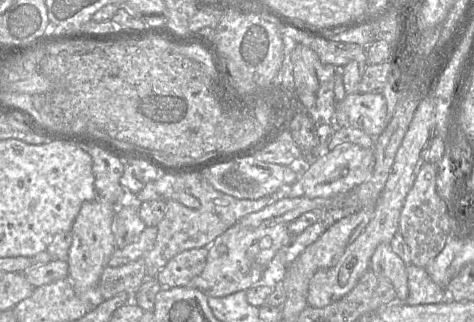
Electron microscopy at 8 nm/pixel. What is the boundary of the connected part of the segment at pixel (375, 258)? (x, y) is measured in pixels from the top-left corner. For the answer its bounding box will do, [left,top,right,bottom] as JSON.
[370,242,409,302]

